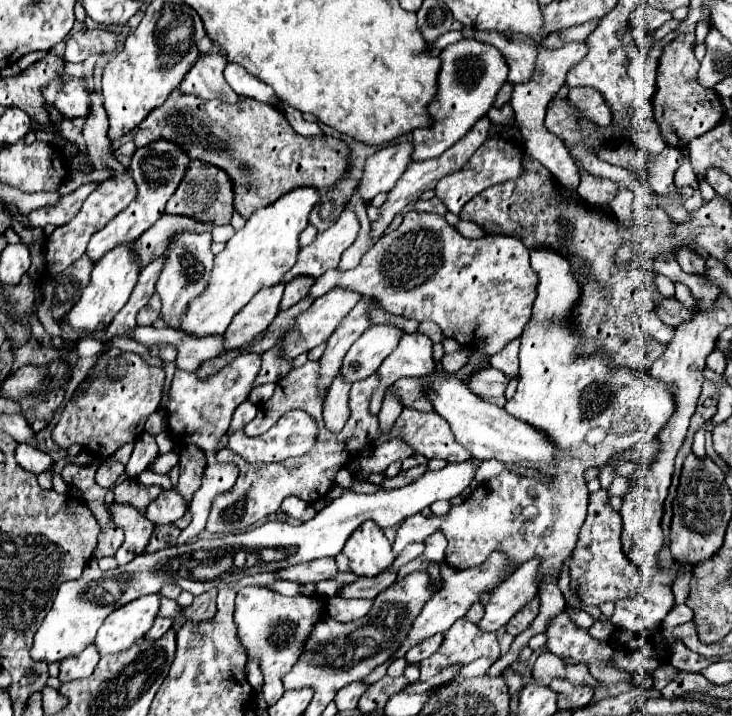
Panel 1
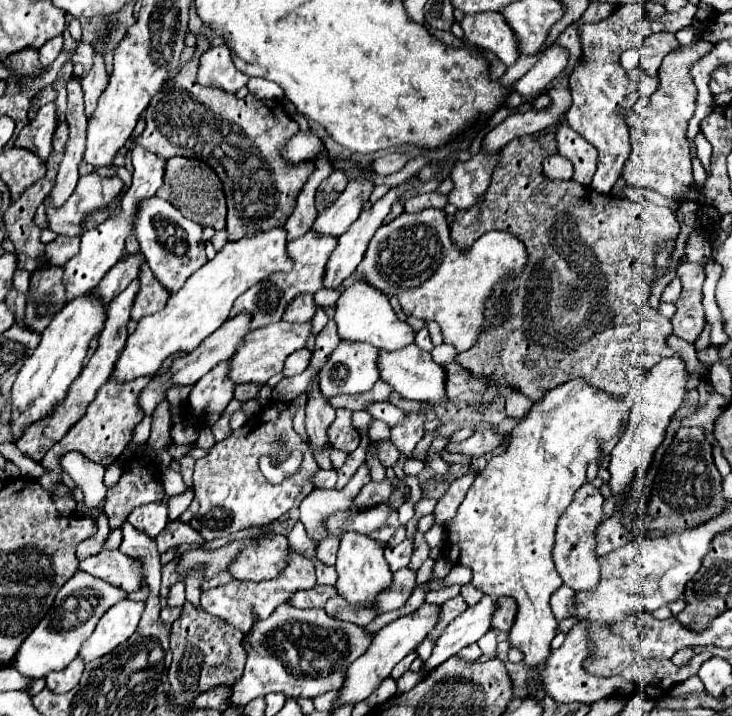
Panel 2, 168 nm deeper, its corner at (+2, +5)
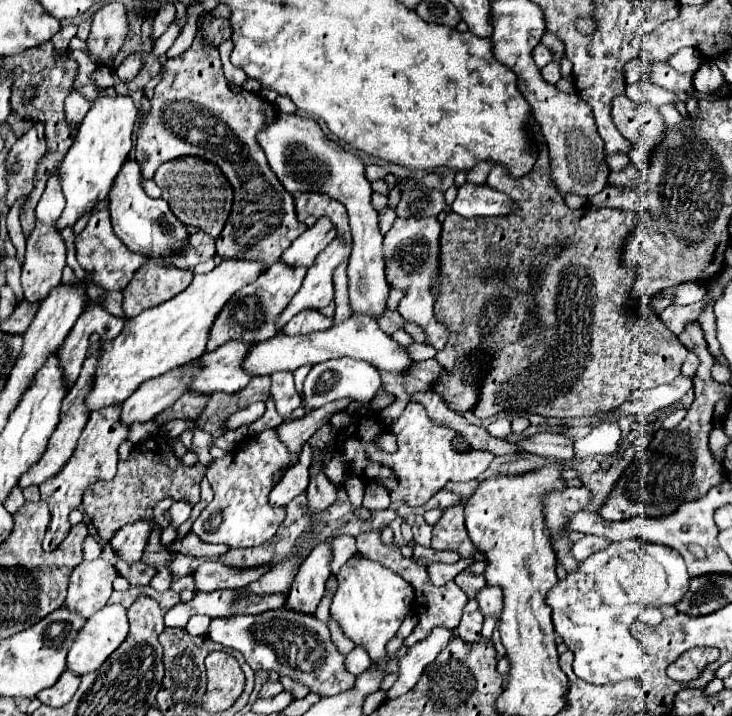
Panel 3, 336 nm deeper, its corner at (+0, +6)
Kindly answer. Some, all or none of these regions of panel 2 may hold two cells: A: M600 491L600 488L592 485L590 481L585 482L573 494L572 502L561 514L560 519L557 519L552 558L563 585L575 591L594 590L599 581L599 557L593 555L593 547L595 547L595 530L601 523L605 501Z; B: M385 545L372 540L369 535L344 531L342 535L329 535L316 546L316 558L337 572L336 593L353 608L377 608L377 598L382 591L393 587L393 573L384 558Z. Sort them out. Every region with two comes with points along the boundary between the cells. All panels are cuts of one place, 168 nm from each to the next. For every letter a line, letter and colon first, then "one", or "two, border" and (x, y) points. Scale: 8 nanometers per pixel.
A: one
B: two, border (340, 536), (336, 552), (333, 567)

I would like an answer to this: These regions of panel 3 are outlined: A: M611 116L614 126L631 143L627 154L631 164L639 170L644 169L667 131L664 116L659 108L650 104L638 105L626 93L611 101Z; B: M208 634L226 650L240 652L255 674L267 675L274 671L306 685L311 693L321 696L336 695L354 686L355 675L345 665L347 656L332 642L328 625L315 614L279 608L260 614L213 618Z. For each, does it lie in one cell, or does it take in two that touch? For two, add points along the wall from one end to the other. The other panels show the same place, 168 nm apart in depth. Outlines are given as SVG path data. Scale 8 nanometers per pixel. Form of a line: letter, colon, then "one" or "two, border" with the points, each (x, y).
A: one
B: one

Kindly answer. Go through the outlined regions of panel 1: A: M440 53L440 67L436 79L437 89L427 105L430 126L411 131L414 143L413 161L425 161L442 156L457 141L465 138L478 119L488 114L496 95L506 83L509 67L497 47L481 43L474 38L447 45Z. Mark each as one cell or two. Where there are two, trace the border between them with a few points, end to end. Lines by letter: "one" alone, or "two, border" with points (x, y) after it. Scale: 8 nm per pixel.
A: one

